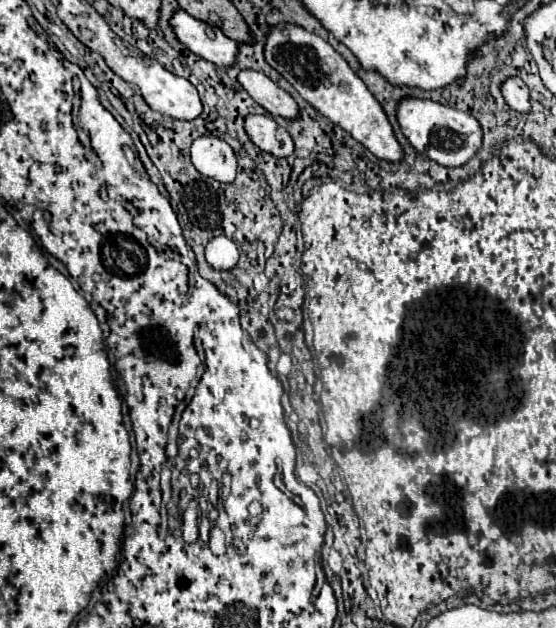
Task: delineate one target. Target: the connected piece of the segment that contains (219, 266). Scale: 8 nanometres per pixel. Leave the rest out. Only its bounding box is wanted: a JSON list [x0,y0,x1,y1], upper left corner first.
[206,236,238,270]

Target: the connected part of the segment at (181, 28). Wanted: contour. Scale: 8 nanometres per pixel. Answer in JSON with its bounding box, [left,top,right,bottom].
[170,8,238,66]

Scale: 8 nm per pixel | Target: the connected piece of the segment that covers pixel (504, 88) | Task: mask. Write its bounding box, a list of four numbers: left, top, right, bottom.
[500,76,530,112]

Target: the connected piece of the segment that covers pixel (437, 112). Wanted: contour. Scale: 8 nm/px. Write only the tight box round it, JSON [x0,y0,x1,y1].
[396,98,482,166]

